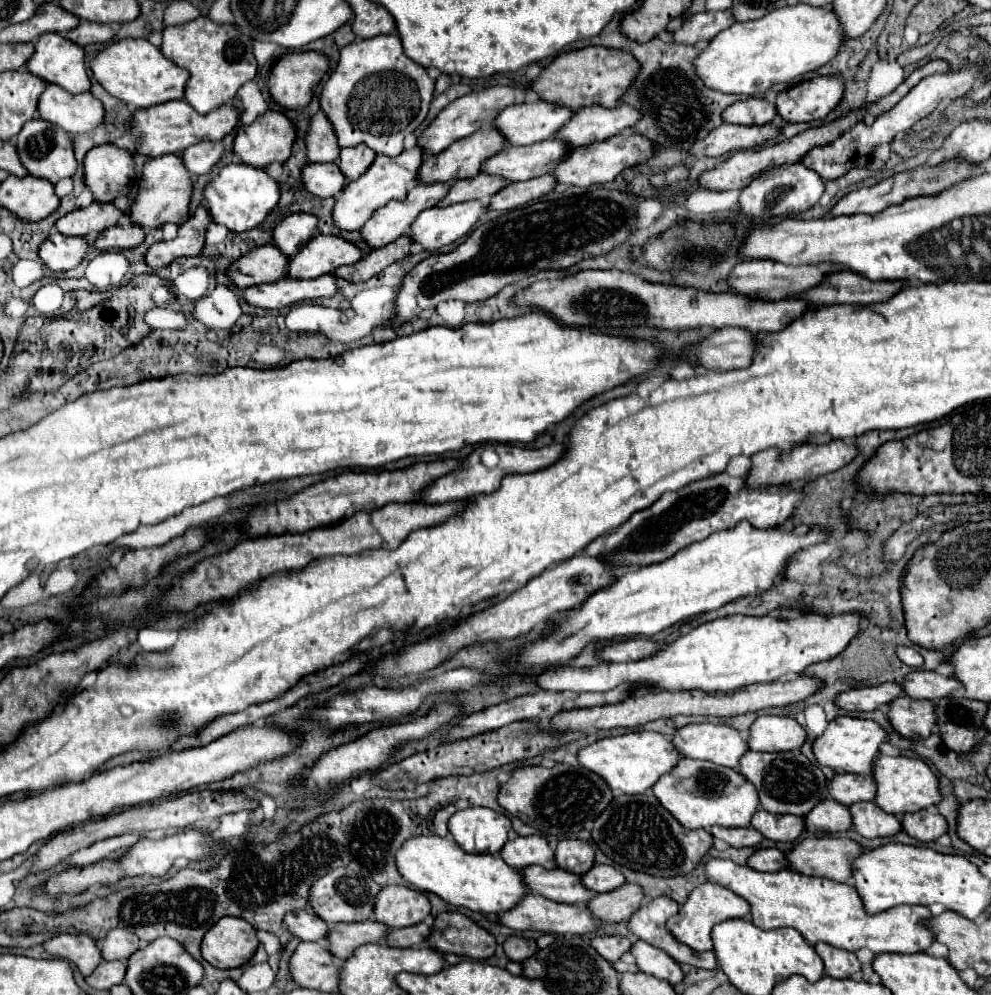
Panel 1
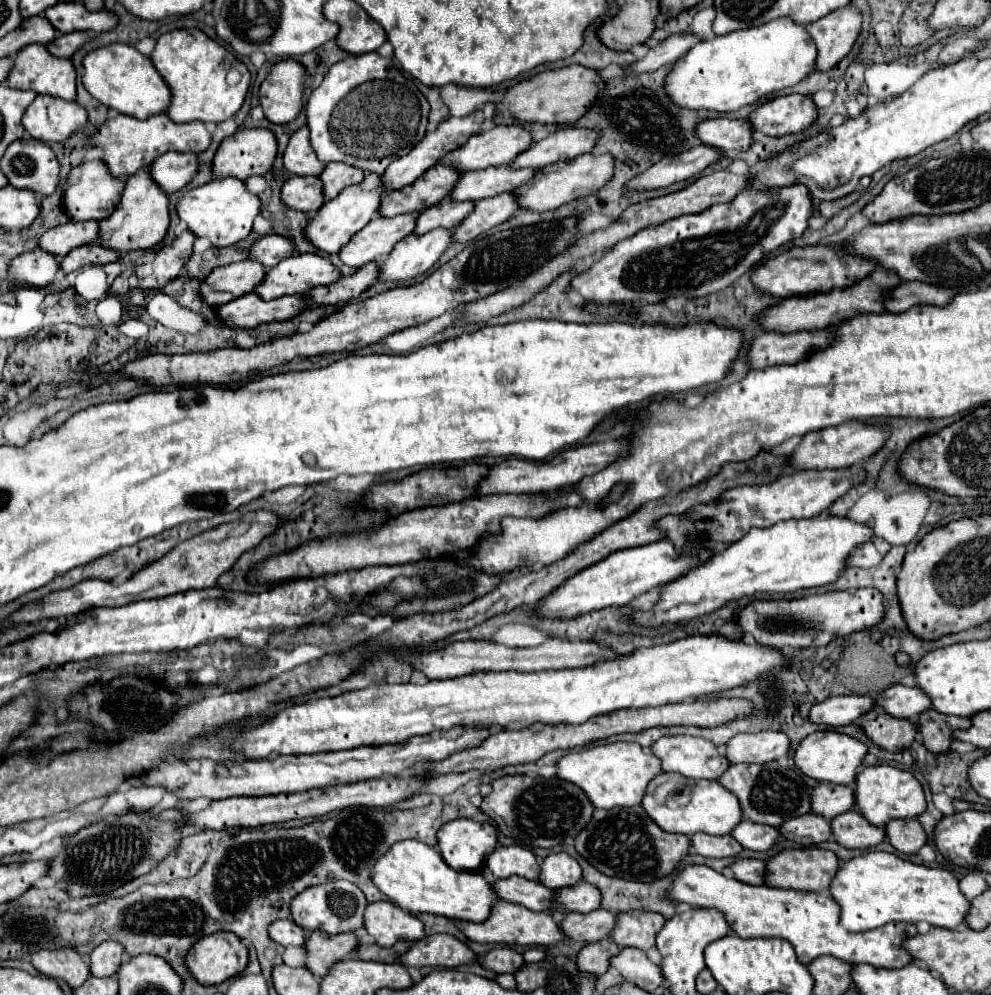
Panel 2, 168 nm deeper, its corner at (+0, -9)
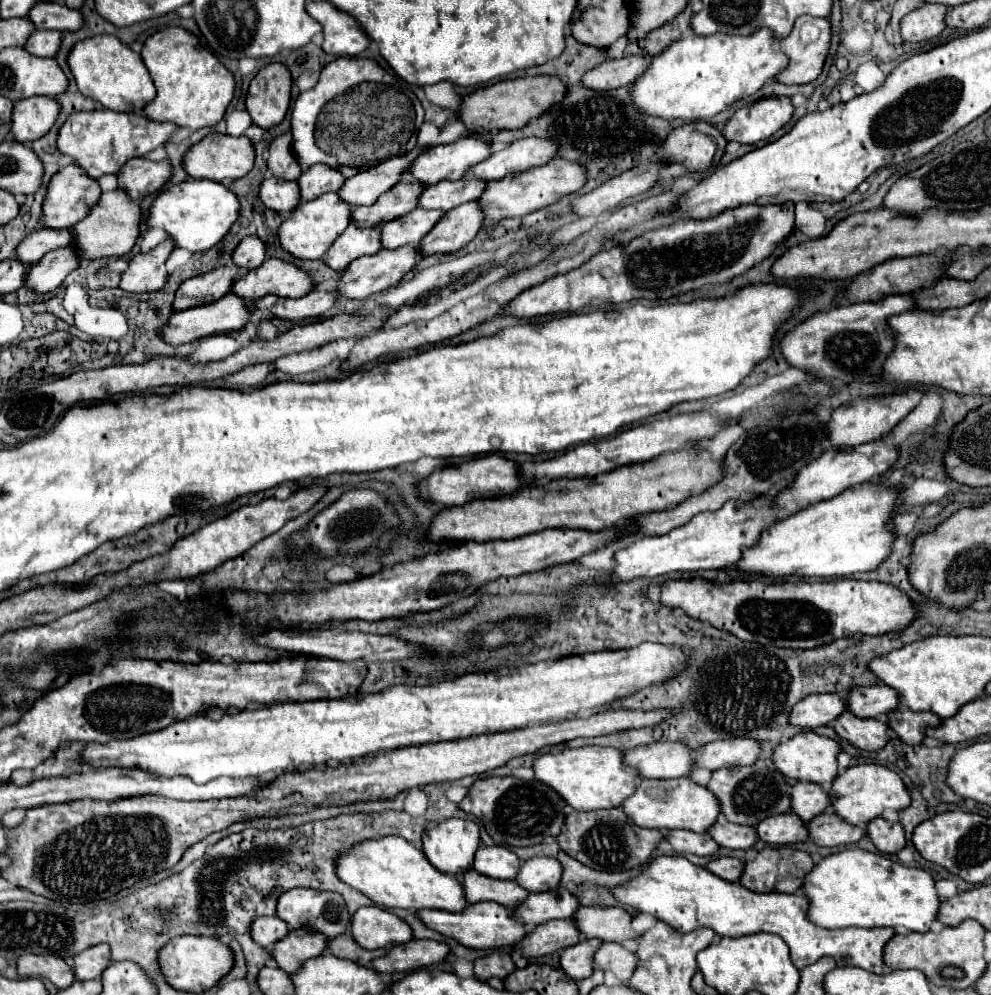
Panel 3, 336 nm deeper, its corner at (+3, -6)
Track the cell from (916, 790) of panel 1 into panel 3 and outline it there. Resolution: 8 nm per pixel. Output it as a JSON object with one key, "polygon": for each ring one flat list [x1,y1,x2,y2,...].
{"polygon":[[874,763,854,765,854,767,848,767,846,771,838,773,828,795,830,795,830,803,834,807,834,813,850,825,866,825,872,819,880,817,880,813,884,809,902,811,910,803,910,795,906,791,902,779,894,771,890,771,882,765,874,765]]}

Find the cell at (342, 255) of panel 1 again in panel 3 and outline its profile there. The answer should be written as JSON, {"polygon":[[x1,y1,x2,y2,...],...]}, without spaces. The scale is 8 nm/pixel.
{"polygon":[[266,259,260,267,234,279,232,283,232,293,246,301,256,301,264,295,304,297,310,289,312,283,306,271,280,259]]}

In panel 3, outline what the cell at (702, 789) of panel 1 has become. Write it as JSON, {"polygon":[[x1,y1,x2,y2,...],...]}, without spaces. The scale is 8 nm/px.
{"polygon":[[690,777,680,779,644,779,636,791,622,801,622,811,638,825,638,827,670,831,670,829,686,829,697,833,704,833,720,815,720,805,716,797,700,787]]}

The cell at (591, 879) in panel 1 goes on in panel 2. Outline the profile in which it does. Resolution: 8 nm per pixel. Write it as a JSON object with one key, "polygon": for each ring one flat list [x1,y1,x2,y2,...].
{"polygon":[[577,882,575,886,567,886,557,890,557,900,555,900,555,910,561,912,591,912,601,906,601,890,589,882]]}

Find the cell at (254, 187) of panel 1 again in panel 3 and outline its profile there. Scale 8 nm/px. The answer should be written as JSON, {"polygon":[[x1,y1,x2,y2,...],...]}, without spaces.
{"polygon":[[188,179,184,183,170,185,152,201,146,225,164,229,174,241,174,247,198,253,222,241,222,237,228,233,228,227,232,227,236,221,238,211,238,199,232,195,232,191,228,191,228,187,210,179]]}

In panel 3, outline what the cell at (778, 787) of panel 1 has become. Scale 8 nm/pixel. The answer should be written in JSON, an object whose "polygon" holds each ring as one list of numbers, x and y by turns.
{"polygon":[[754,763,750,767,732,767,718,769,712,773,708,781,708,791,712,791,720,803,720,813,736,825,756,825,760,819,766,819,776,813,788,811,788,791,792,787,786,783,784,775,780,775,774,767,766,767,764,763]]}

